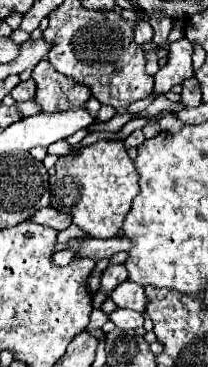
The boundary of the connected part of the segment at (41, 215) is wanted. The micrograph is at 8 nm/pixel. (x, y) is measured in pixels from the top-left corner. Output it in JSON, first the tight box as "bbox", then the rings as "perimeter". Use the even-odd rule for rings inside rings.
{"bbox":[31,207,71,231],"perimeter":[[[43,207],[39,209],[33,217],[31,217],[33,223],[39,223],[39,225],[47,225],[55,231],[61,231],[61,229],[67,229],[71,225],[71,217],[65,217],[63,213],[55,211],[53,207]]]}

